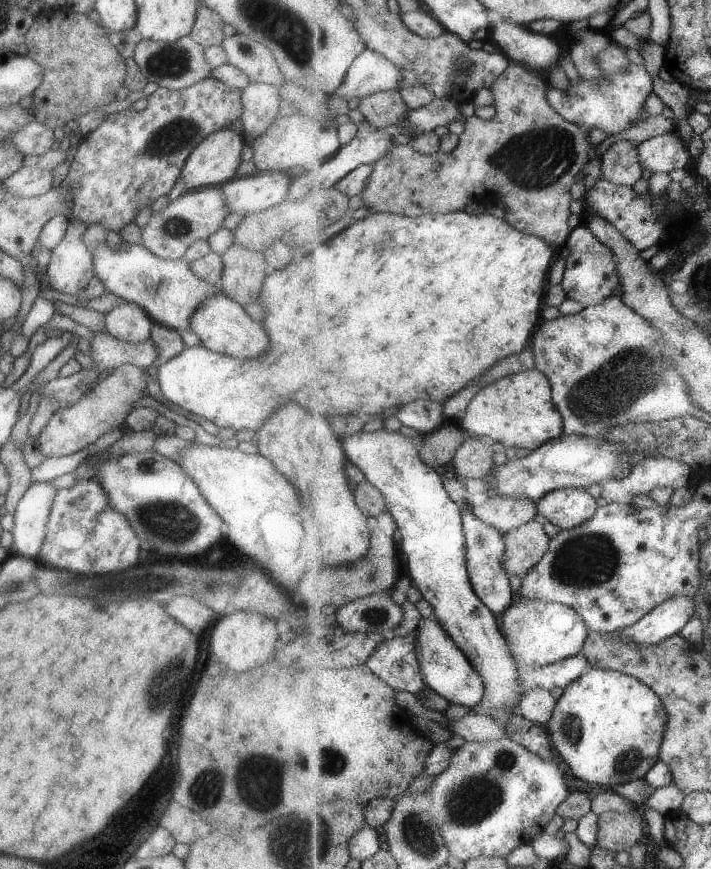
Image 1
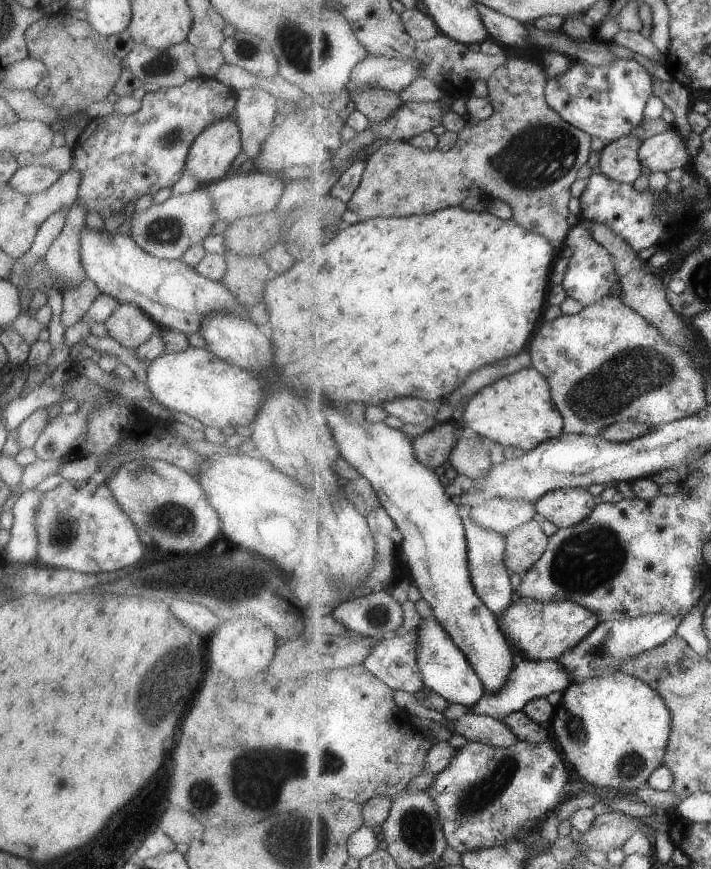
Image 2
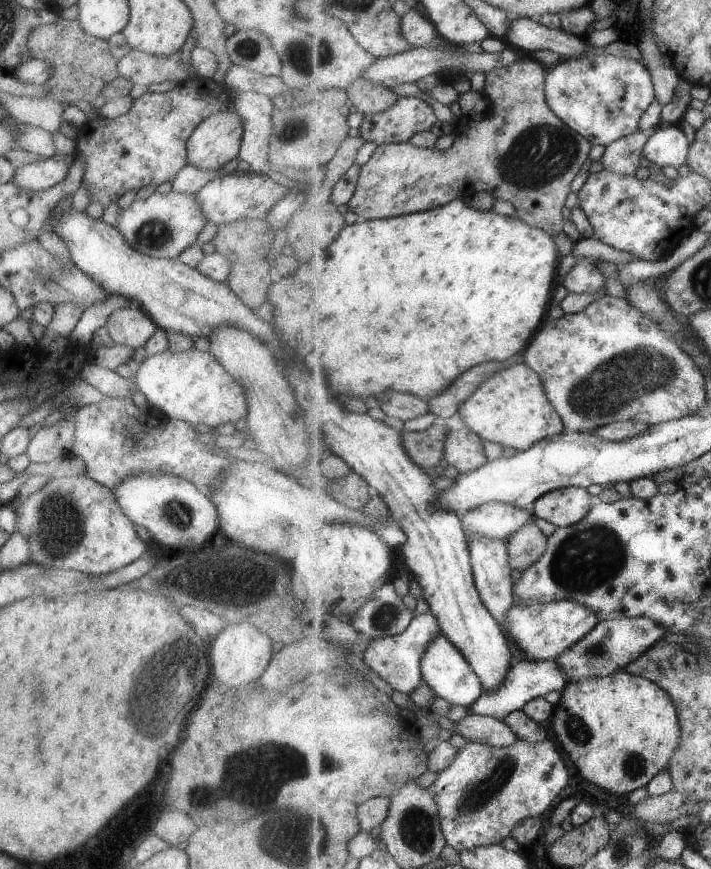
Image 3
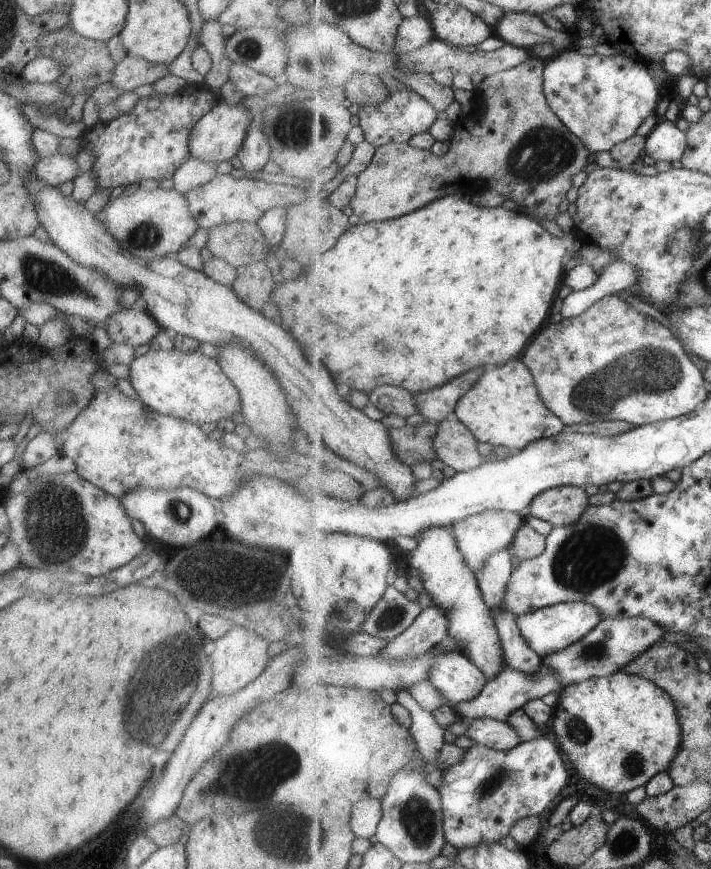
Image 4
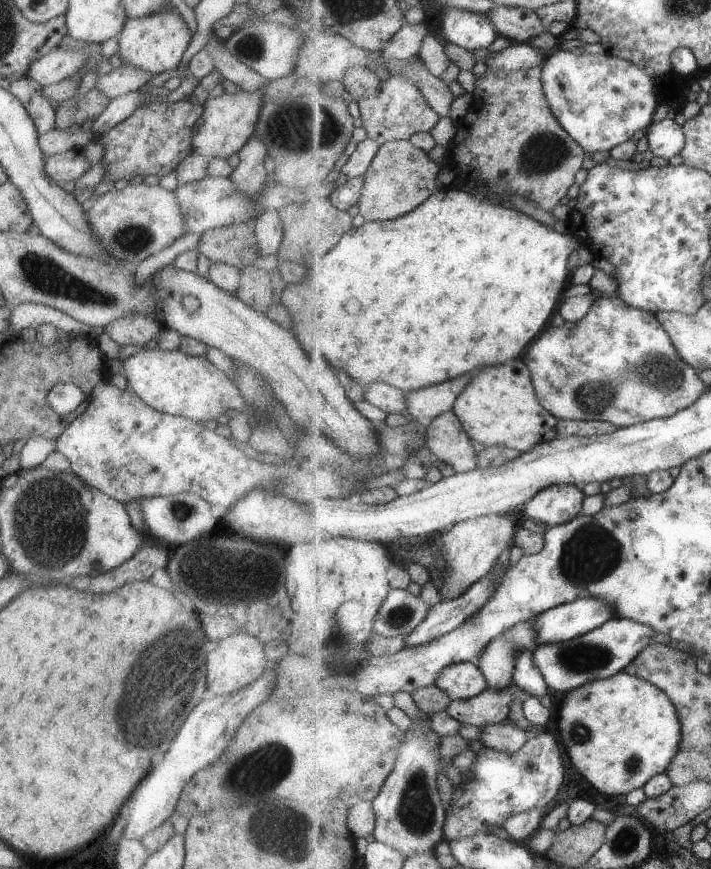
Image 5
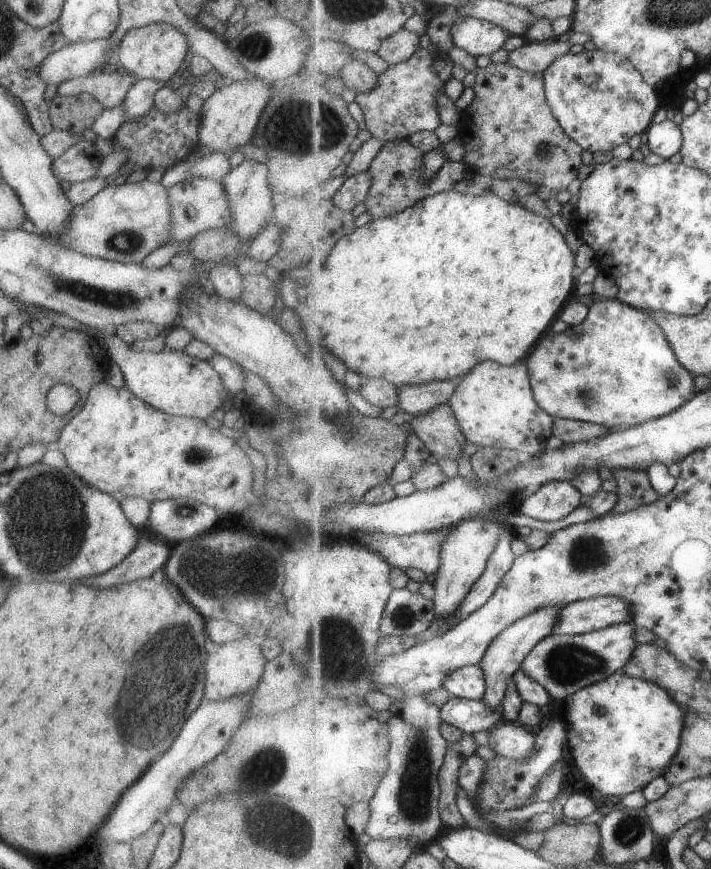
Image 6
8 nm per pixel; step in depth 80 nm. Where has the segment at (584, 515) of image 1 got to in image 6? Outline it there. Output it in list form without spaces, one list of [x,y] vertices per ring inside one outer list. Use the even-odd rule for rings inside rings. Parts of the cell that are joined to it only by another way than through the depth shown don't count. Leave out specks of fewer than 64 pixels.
[[[551,481],[528,493],[520,514],[537,520],[561,520],[583,504],[581,492],[570,481]]]

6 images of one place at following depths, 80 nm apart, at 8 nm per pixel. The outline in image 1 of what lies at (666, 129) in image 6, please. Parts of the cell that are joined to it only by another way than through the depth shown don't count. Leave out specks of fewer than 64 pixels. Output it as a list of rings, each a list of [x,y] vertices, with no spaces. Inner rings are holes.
[[[668,132],[645,142],[639,146],[639,162],[644,169],[654,173],[673,172],[676,168],[685,168],[691,160],[691,154],[678,132]]]

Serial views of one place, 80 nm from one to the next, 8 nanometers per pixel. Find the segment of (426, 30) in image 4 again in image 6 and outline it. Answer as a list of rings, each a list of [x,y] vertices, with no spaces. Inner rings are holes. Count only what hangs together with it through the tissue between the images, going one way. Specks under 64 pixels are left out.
[[[402,28],[399,32],[392,34],[383,41],[377,54],[390,65],[409,60],[421,47],[419,34]]]

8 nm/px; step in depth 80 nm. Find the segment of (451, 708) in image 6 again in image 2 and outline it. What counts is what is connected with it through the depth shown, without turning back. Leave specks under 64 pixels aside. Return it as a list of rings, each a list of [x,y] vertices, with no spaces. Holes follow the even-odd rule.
[[[518,660],[507,684],[498,692],[484,690],[484,694],[479,699],[479,702],[471,710],[477,714],[489,715],[505,722],[511,713],[523,711],[525,705],[529,704],[533,699],[549,696],[549,694],[553,694],[556,690],[563,694],[564,690],[567,690],[575,679],[574,674],[559,660]]]

